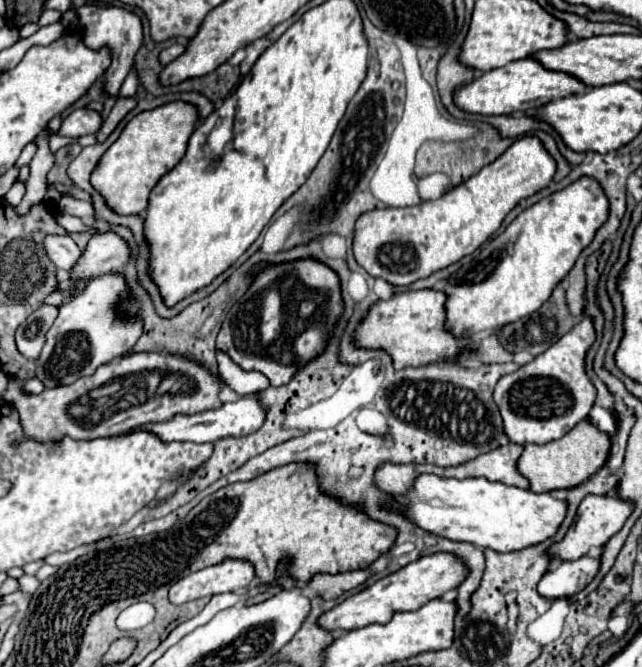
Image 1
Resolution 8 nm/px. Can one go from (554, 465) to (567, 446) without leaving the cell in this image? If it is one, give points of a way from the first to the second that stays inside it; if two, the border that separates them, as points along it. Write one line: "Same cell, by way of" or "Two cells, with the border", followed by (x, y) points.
Same cell, by way of (559, 457)

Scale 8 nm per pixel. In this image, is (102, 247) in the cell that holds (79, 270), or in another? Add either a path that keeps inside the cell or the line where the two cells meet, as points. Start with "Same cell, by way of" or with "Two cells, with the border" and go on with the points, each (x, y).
Same cell, by way of (93, 261)

